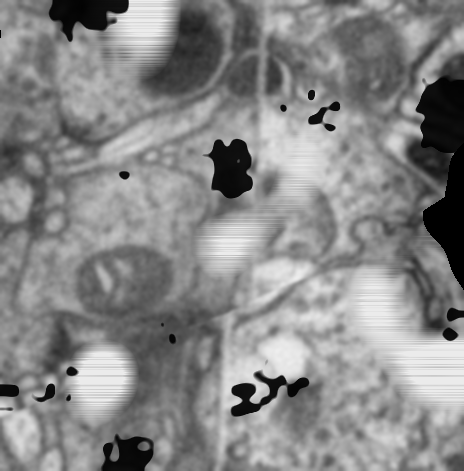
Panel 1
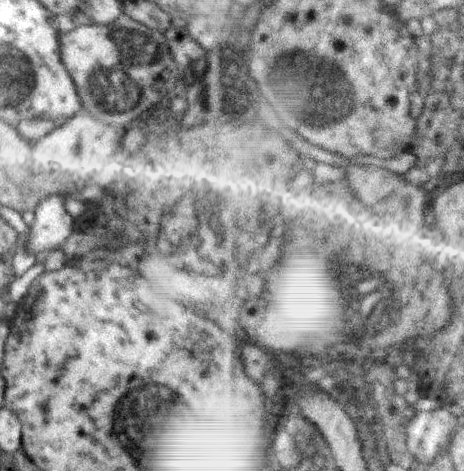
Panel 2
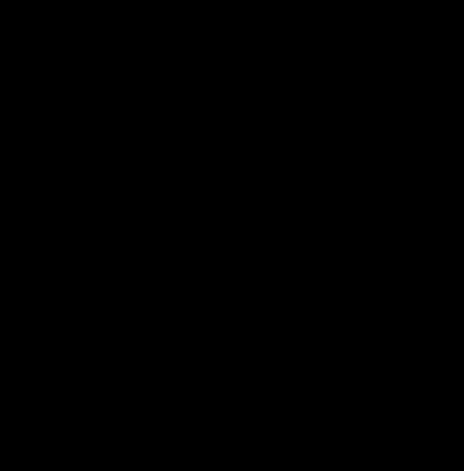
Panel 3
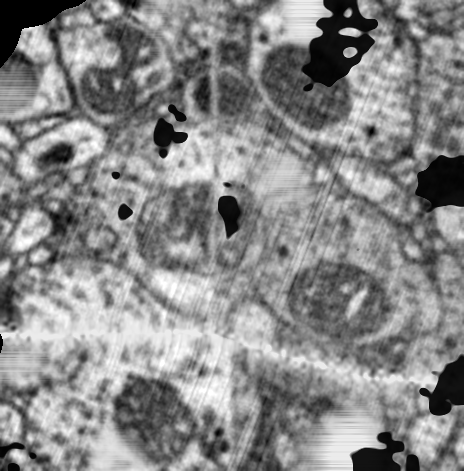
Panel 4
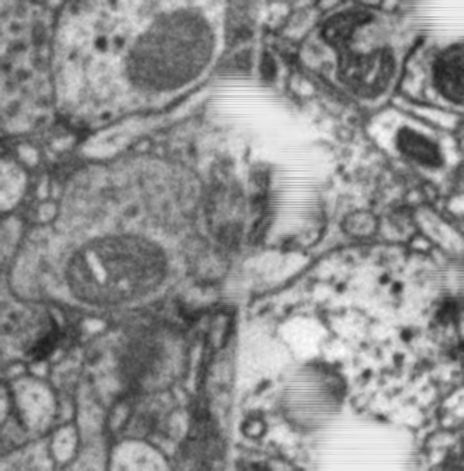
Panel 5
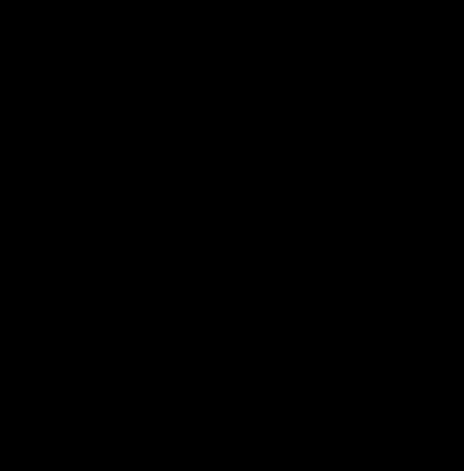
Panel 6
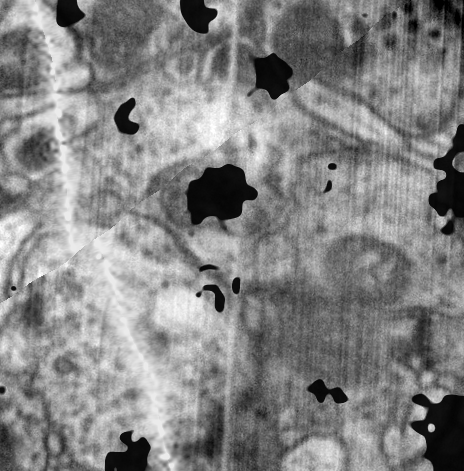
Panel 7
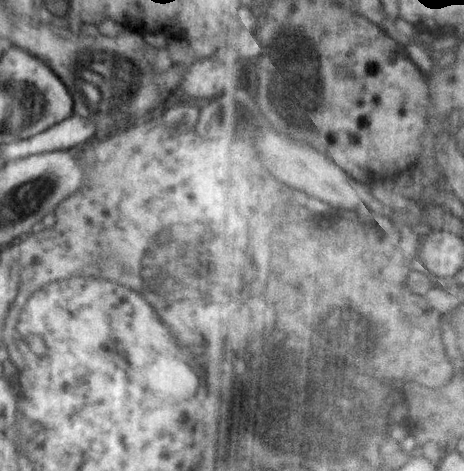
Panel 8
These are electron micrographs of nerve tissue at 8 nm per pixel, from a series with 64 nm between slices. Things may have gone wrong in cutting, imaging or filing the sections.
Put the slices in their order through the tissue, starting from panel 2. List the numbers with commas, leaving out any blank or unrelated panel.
2, 4, 5, 1, 7, 8

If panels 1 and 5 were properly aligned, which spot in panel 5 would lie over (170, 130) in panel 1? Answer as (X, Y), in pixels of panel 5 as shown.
(163, 120)

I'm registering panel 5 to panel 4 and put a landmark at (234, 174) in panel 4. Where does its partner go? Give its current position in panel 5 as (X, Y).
(229, 151)

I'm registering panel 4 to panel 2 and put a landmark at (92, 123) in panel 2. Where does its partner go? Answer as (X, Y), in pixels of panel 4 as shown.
(91, 124)

